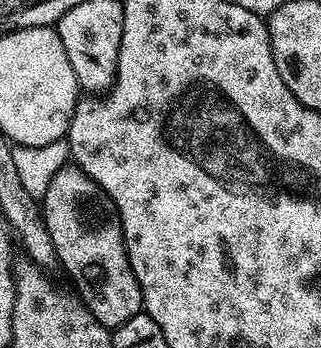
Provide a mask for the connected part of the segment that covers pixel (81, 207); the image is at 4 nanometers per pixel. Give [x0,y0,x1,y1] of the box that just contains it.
[43,165,142,331]

